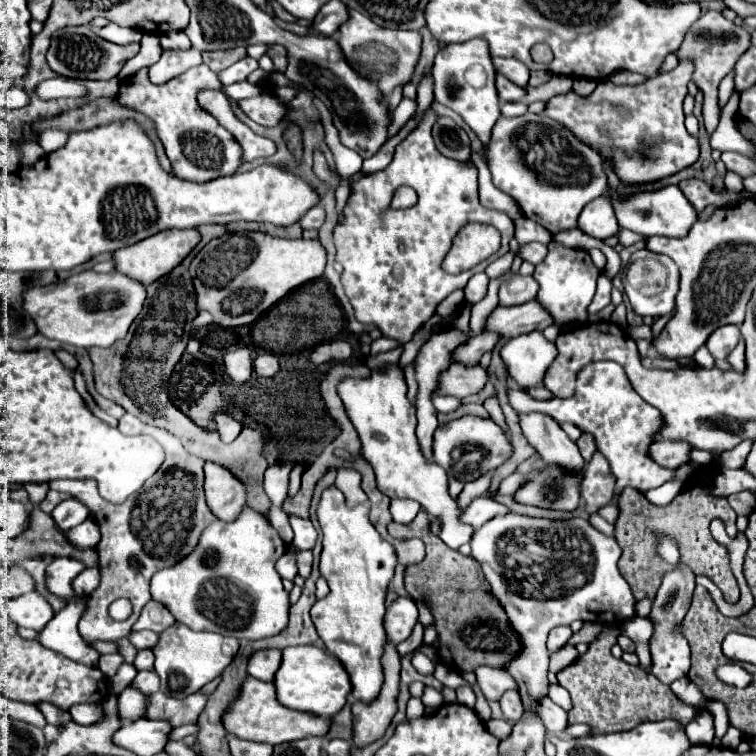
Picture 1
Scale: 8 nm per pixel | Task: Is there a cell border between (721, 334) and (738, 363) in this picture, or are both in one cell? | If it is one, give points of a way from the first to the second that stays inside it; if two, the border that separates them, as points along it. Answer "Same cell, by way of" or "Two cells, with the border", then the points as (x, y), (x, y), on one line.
Two cells, with the border (732, 370), (732, 366), (728, 363), (727, 358), (742, 339)

